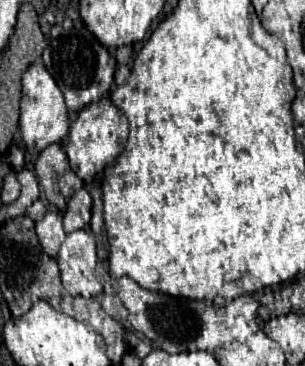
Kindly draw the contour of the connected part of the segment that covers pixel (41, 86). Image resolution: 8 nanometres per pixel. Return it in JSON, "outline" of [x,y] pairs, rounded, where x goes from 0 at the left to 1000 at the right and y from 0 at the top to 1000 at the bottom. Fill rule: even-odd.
{"outline":[[[102,175],[75,202],[75,246],[69,246],[69,317],[62,317],[62,361],[82,404],[102,421],[128,421],[161,393],[200,388],[226,366],[226,306],[207,273],[207,251],[193,246],[174,208],[154,197],[141,175]]]}

